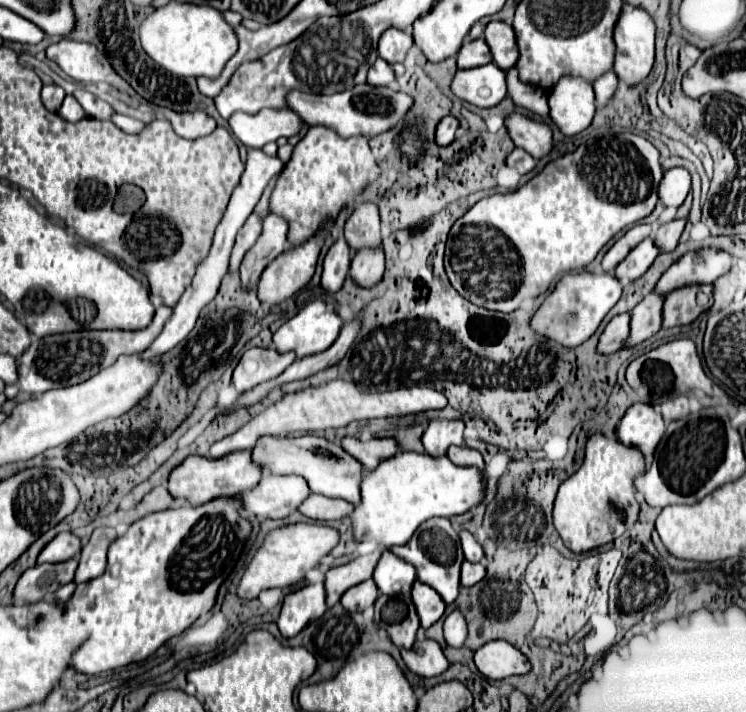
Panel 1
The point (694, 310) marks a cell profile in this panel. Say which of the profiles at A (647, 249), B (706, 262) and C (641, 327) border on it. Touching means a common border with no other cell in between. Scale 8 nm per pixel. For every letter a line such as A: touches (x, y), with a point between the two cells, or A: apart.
A: apart
B: touches (688, 285)
C: touches (661, 313)

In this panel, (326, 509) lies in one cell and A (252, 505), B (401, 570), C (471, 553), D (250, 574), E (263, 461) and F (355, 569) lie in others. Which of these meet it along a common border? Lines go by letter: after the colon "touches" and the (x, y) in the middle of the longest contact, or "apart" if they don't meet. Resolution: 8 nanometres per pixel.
A: touches (303, 501)
B: apart
C: apart
D: touches (321, 522)
E: touches (334, 497)
F: apart

